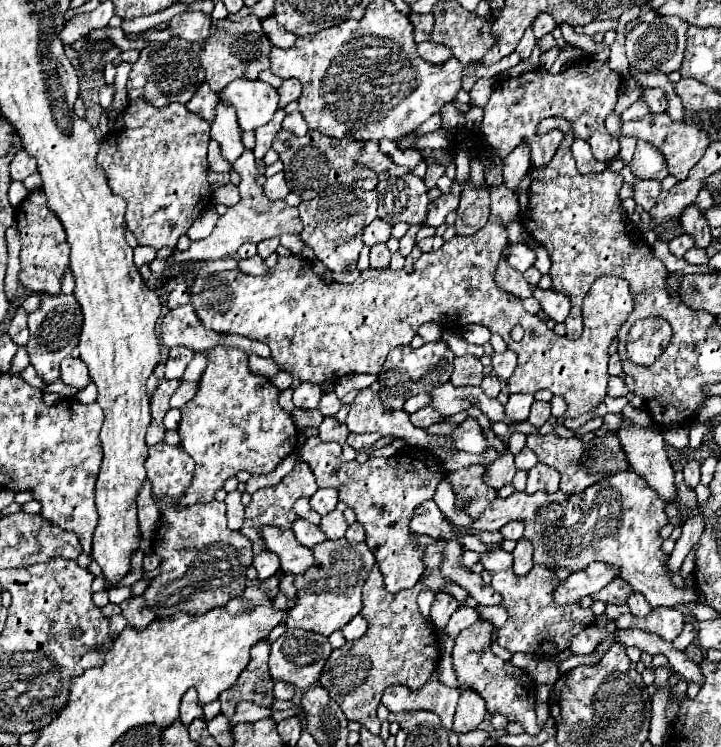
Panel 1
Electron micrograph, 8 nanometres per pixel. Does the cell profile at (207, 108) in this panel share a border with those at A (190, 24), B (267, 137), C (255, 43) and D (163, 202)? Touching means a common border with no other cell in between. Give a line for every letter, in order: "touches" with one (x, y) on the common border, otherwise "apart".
A: apart
B: apart
C: touches (211, 88)
D: touches (197, 114)

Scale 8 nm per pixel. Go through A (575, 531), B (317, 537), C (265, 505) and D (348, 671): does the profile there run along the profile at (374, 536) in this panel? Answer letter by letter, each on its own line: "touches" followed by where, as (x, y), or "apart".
A: touches (413, 515)
B: apart
C: touches (311, 470)
D: touches (384, 584)

